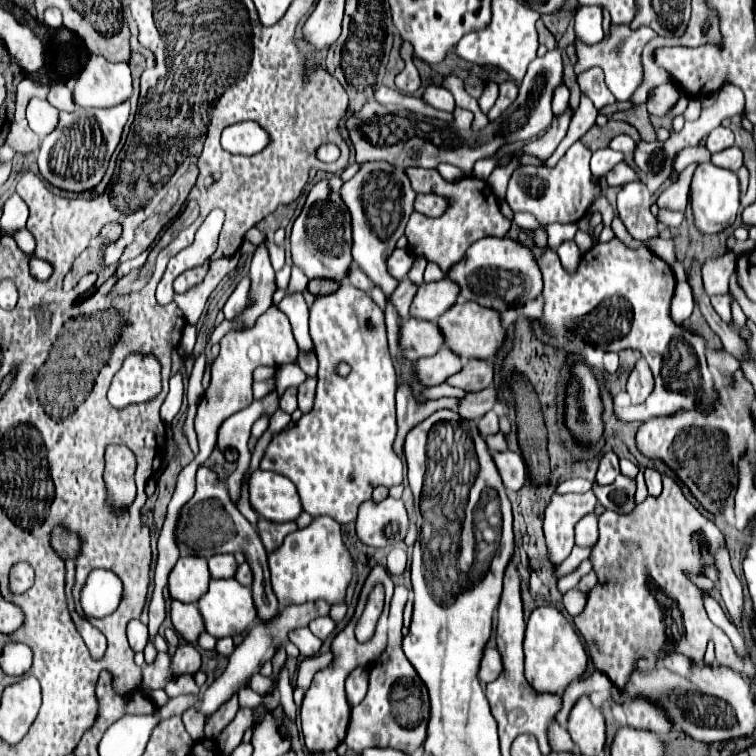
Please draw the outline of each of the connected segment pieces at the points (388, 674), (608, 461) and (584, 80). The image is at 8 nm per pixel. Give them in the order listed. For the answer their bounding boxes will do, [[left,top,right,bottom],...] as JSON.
[[343,585,429,755],[595,451,619,485],[577,67,615,109]]

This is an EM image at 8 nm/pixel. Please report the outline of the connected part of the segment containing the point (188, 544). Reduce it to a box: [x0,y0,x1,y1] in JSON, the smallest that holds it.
[177,465,279,623]

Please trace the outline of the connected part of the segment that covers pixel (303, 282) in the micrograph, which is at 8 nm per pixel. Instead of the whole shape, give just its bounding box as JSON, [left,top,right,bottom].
[287,267,309,291]

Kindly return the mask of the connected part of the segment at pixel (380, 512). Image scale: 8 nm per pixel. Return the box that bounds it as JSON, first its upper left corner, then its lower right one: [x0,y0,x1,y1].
[355,497,407,547]

